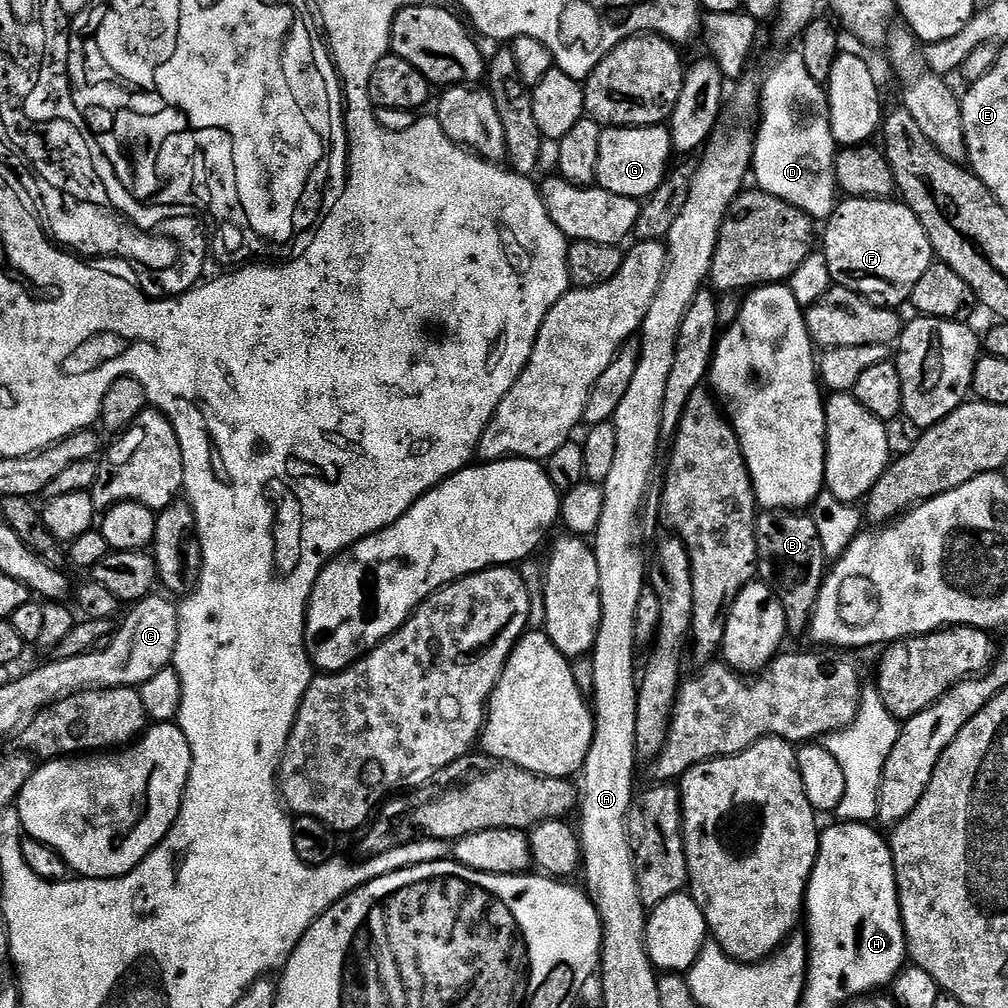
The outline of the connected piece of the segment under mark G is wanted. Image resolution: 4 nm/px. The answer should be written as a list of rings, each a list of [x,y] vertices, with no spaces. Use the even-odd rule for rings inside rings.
[[[647,124],[645,128],[605,127],[598,142],[596,184],[610,190],[610,194],[643,201],[663,183],[673,163],[672,156],[672,134],[664,124]]]

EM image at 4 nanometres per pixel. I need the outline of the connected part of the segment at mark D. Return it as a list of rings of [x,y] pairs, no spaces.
[[[792,50],[769,70],[764,88],[762,84],[758,92],[759,112],[760,129],[755,129],[752,145],[751,171],[754,180],[756,176],[755,187],[794,205],[804,202],[800,200],[831,205],[838,196],[838,145],[830,130],[828,94],[825,85],[810,78],[799,51]]]

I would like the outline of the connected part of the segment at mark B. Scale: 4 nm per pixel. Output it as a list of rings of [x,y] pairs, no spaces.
[[[763,511],[757,515],[758,574],[782,602],[787,633],[793,637],[809,629],[812,610],[824,584],[828,561],[811,515],[797,511]]]

